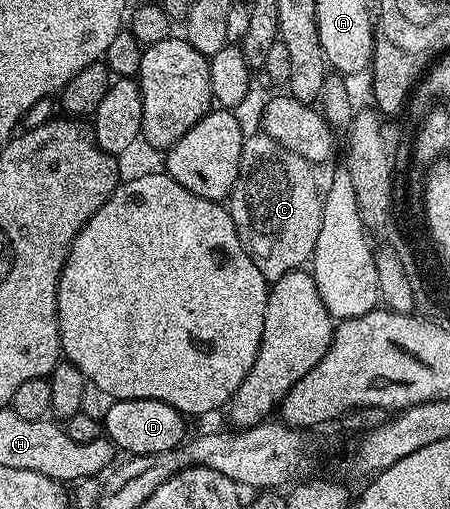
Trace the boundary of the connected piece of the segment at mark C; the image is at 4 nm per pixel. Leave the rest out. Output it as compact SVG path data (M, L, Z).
M264 133L250 134L243 142L237 183L228 197L227 210L237 227L238 238L246 253L269 283L302 268L313 254L321 227L323 203L311 169L312 164L307 159L281 146Z

